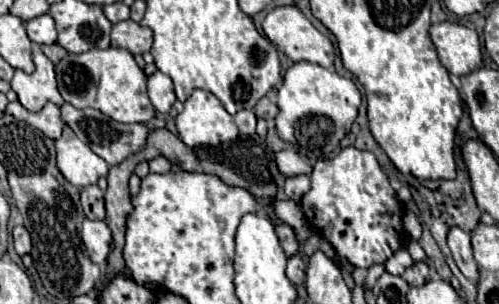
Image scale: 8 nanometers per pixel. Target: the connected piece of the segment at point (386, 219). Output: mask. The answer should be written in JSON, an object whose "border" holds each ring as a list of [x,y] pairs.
{"border":[[[343,148],[331,160],[317,160],[311,172],[311,190],[303,196],[301,206],[307,222],[357,268],[385,262],[405,242],[401,204],[371,152]]]}

